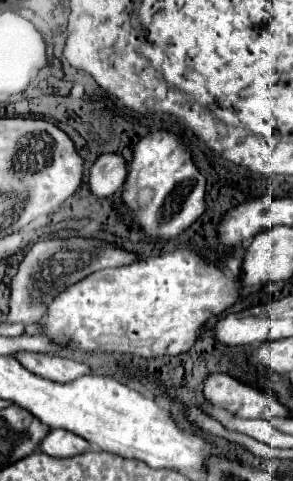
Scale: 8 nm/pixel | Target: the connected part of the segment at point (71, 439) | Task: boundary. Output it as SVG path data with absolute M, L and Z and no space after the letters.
M60 428L50 430L48 436L40 444L42 452L46 452L48 456L56 456L56 458L76 456L76 454L82 454L90 448L92 448L92 444L86 442L84 438L78 438L78 436L70 434L68 430L60 430Z

